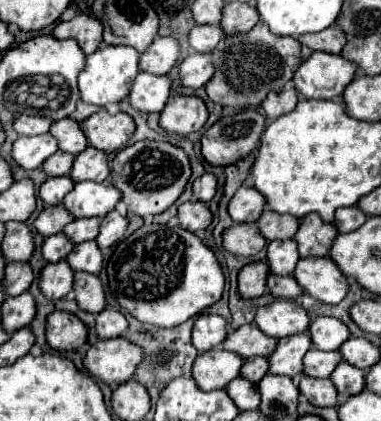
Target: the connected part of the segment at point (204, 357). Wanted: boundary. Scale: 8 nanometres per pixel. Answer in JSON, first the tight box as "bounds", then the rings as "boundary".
{"bounds":[193,348,243,390],"boundary":[[[213,348],[197,356],[193,366],[193,378],[203,390],[225,388],[231,380],[239,376],[243,358],[225,348]]]}

